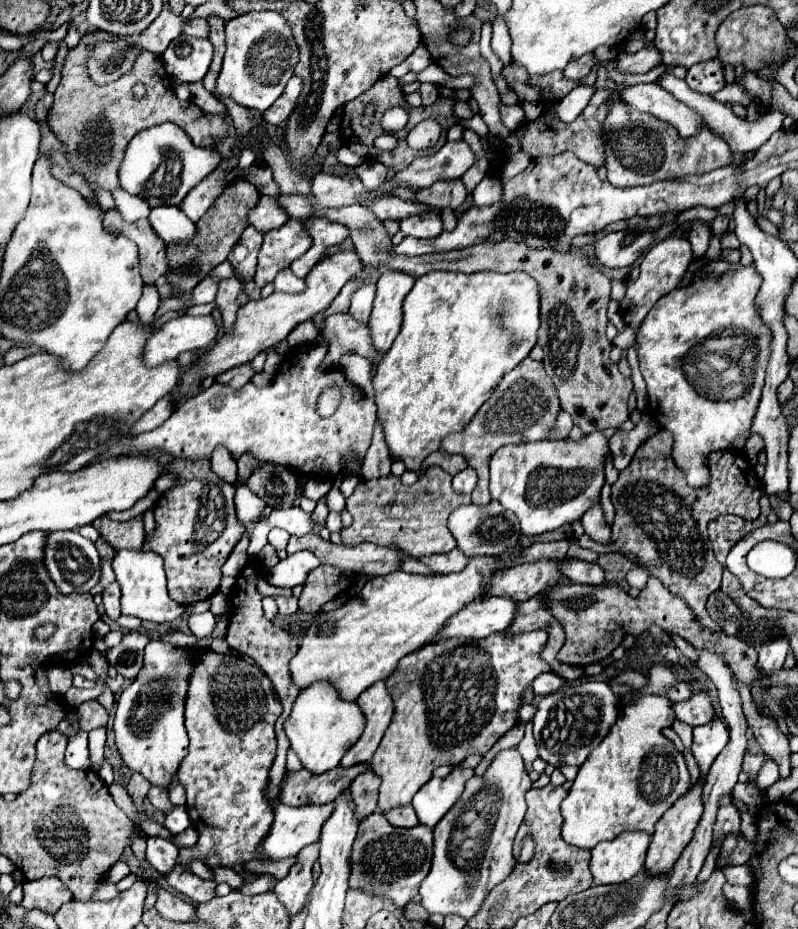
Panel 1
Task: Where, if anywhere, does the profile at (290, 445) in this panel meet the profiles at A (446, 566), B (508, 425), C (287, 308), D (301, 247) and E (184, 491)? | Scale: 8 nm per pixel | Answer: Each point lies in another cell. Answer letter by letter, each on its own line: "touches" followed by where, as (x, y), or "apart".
A: apart
B: apart
C: touches (191, 394)
D: apart
E: touches (191, 458)

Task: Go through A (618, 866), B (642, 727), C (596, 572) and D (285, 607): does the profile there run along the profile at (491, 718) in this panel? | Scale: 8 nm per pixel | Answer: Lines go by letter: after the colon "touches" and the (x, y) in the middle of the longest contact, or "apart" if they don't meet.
A: apart
B: apart
C: apart
D: apart

